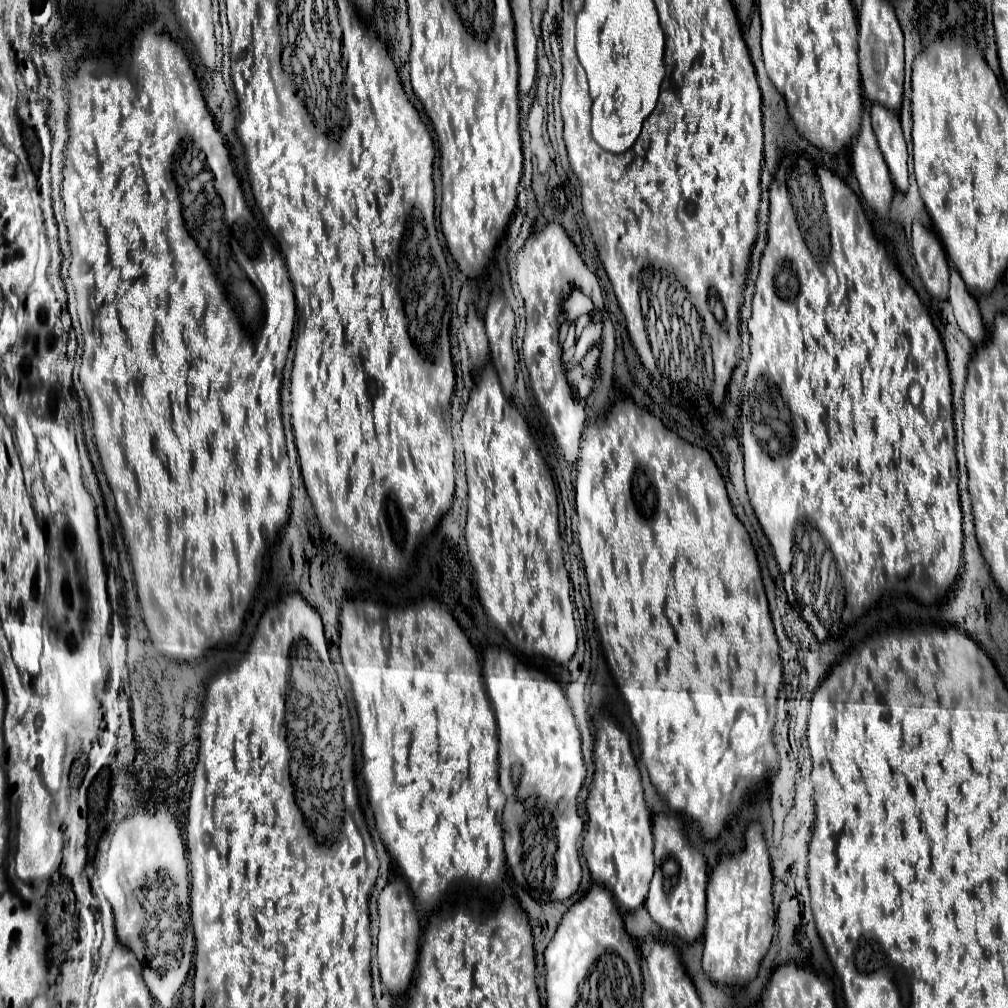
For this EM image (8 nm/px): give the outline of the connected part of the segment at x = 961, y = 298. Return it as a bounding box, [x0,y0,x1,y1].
[948,266,986,344]

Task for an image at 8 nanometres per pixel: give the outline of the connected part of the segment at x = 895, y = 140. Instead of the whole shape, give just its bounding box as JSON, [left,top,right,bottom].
[872,104,908,190]

